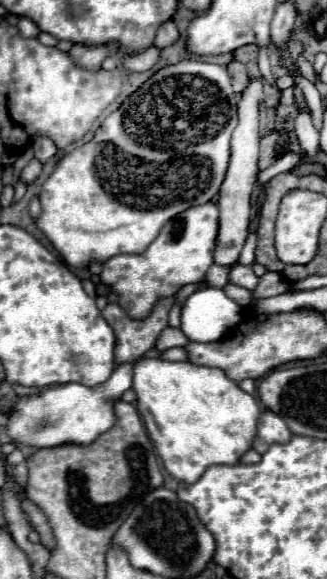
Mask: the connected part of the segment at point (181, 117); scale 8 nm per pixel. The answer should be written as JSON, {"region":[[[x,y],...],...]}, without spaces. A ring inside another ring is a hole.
{"region":[[[181,61],[181,63],[159,69],[131,97],[127,97],[115,113],[111,113],[101,123],[101,127],[95,131],[95,137],[89,143],[73,149],[69,155],[65,155],[57,163],[55,171],[45,179],[41,193],[39,193],[41,215],[35,219],[37,229],[49,239],[49,243],[65,259],[65,263],[69,267],[75,267],[75,269],[87,269],[91,263],[105,263],[113,255],[135,255],[135,253],[145,251],[145,247],[149,247],[149,243],[159,235],[161,227],[169,219],[173,219],[175,215],[179,215],[181,211],[185,211],[189,207],[209,203],[213,197],[219,195],[219,189],[221,189],[221,183],[225,179],[225,171],[227,171],[229,159],[231,159],[231,145],[229,143],[231,143],[231,133],[237,127],[237,101],[239,101],[239,97],[231,87],[231,79],[227,75],[227,69],[221,65],[211,65],[211,63],[201,63],[201,61]]]}

